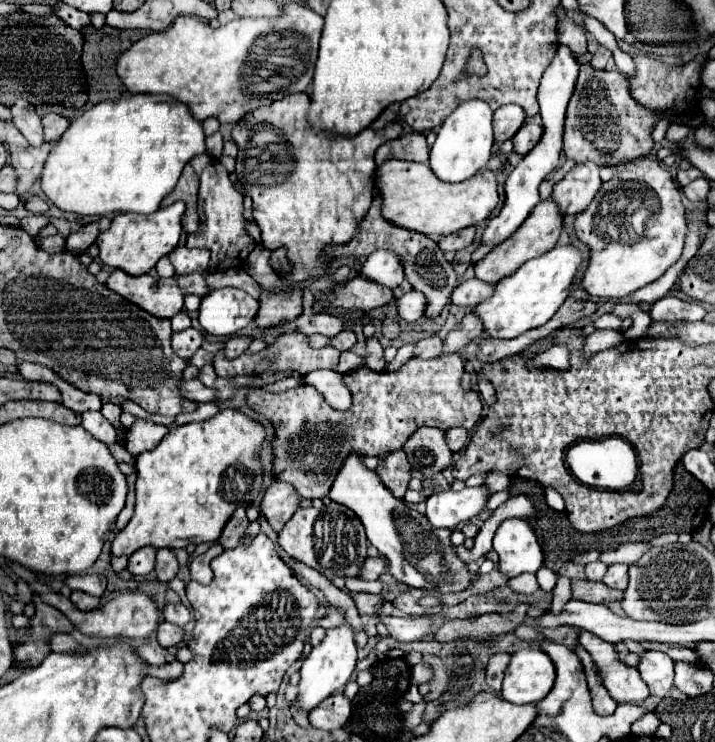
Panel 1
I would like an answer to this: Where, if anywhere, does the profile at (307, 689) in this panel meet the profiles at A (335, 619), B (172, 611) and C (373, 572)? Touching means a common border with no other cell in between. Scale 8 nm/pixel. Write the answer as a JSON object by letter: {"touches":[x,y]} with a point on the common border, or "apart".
{"A":{"touches":[337,626]},"B":"apart","C":"apart"}

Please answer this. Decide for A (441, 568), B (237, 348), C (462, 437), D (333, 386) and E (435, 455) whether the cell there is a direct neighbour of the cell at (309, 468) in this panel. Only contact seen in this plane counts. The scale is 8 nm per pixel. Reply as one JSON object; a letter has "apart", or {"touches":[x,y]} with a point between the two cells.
{"A":{"touches":[341,464]},"B":"apart","C":{"touches":[458,427]},"D":{"touches":[324,398]},"E":{"touches":[421,428]}}

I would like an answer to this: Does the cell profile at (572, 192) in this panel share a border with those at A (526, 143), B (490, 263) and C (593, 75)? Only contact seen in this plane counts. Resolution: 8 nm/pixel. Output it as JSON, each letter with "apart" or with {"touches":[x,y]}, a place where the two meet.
{"A":"apart","B":{"touches":[557,205]},"C":{"touches":[589,160]}}

